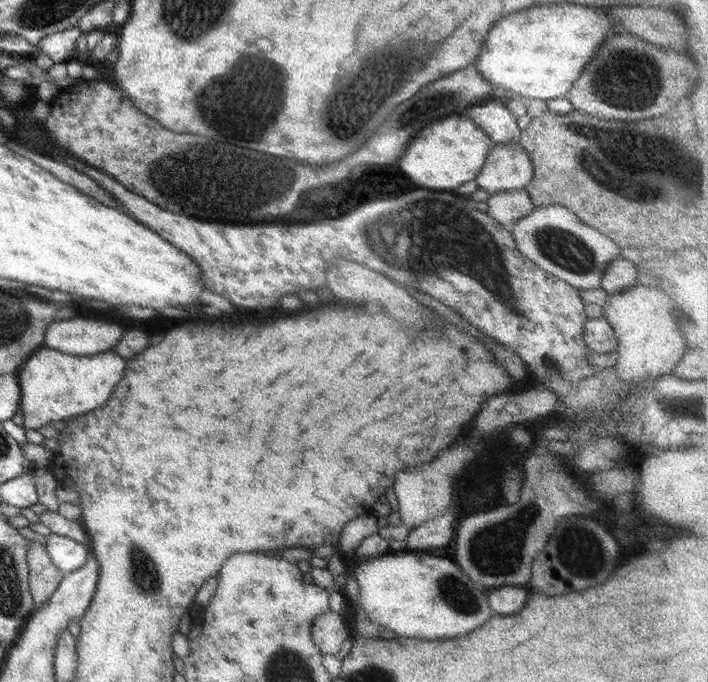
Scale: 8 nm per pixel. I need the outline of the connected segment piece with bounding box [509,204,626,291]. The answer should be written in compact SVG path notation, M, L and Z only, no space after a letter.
M562 204L537 207L509 227L517 249L548 274L569 282L578 290L601 287L601 280L611 260L624 254L619 246L599 230L587 226Z

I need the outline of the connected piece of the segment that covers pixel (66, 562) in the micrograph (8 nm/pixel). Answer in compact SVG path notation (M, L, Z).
M54 533L47 537L45 549L54 566L64 575L82 568L91 555L88 545Z

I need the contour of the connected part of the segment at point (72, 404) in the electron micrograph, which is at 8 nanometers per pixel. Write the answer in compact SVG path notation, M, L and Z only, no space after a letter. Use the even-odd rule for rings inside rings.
M41 346L16 373L21 390L20 413L24 418L24 428L34 430L52 421L65 421L100 408L110 398L114 386L124 378L124 368L126 362L111 351L92 356L75 356Z

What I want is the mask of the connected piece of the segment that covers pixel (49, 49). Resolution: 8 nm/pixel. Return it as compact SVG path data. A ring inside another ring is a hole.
M74 26L43 36L36 45L37 51L46 53L55 63L67 62L77 56L76 40L81 34L81 30Z

